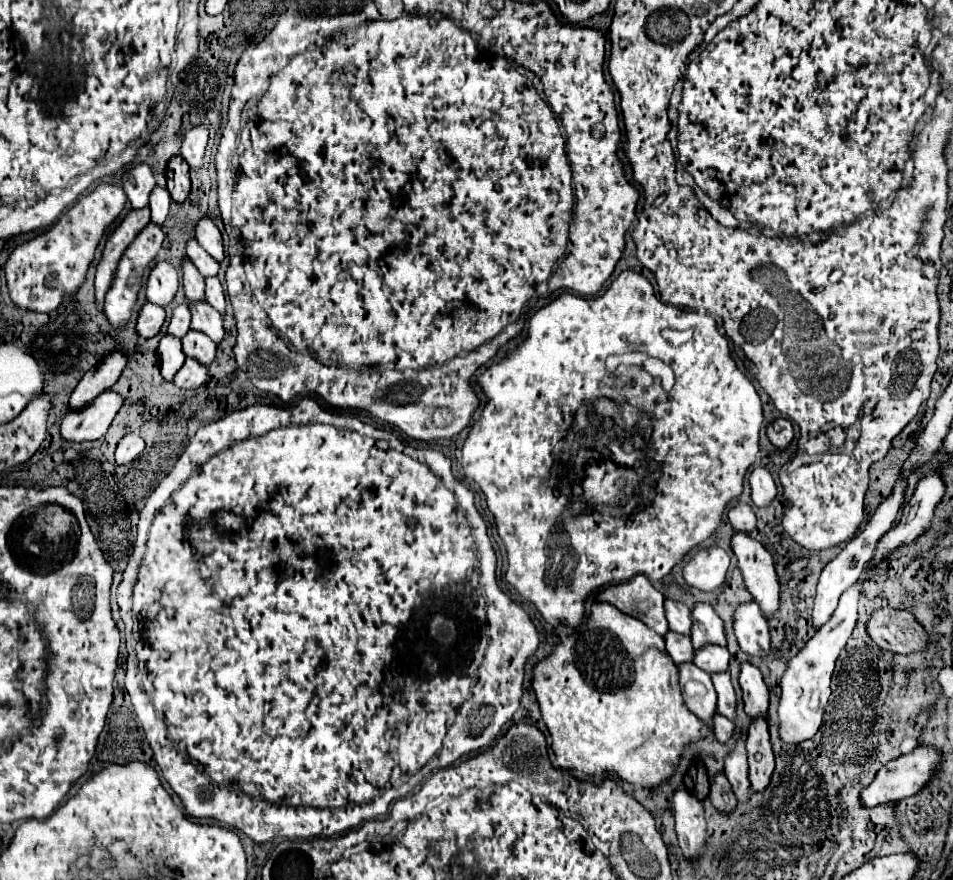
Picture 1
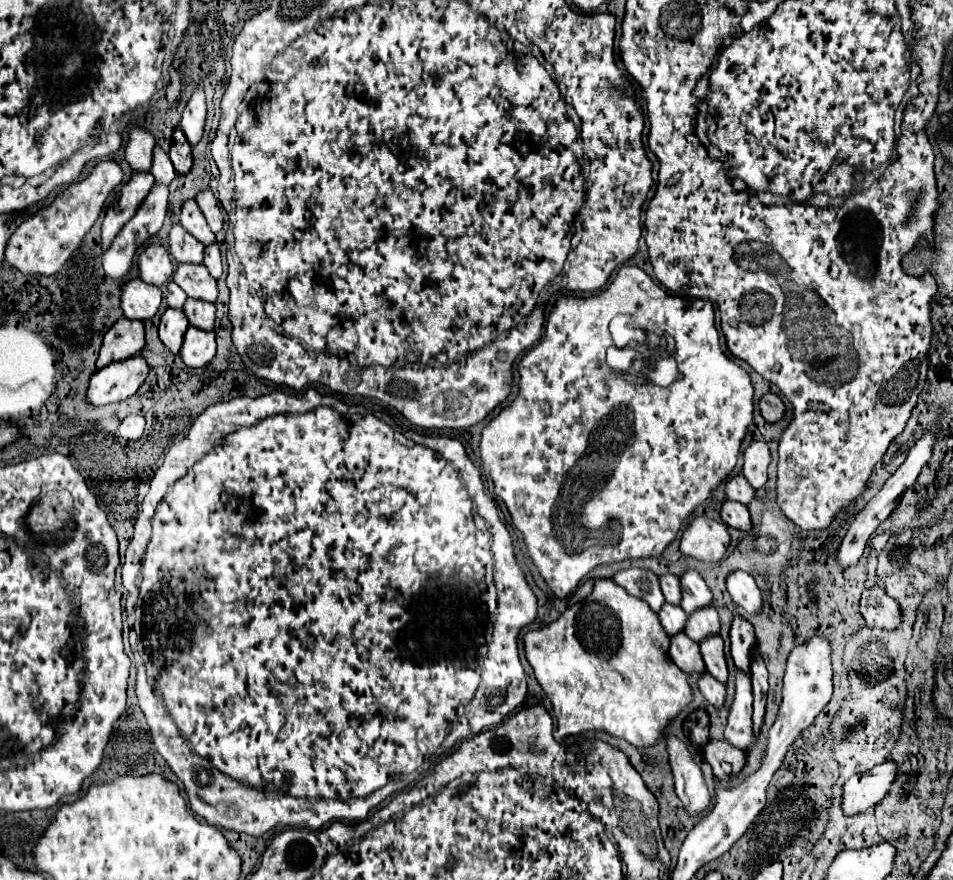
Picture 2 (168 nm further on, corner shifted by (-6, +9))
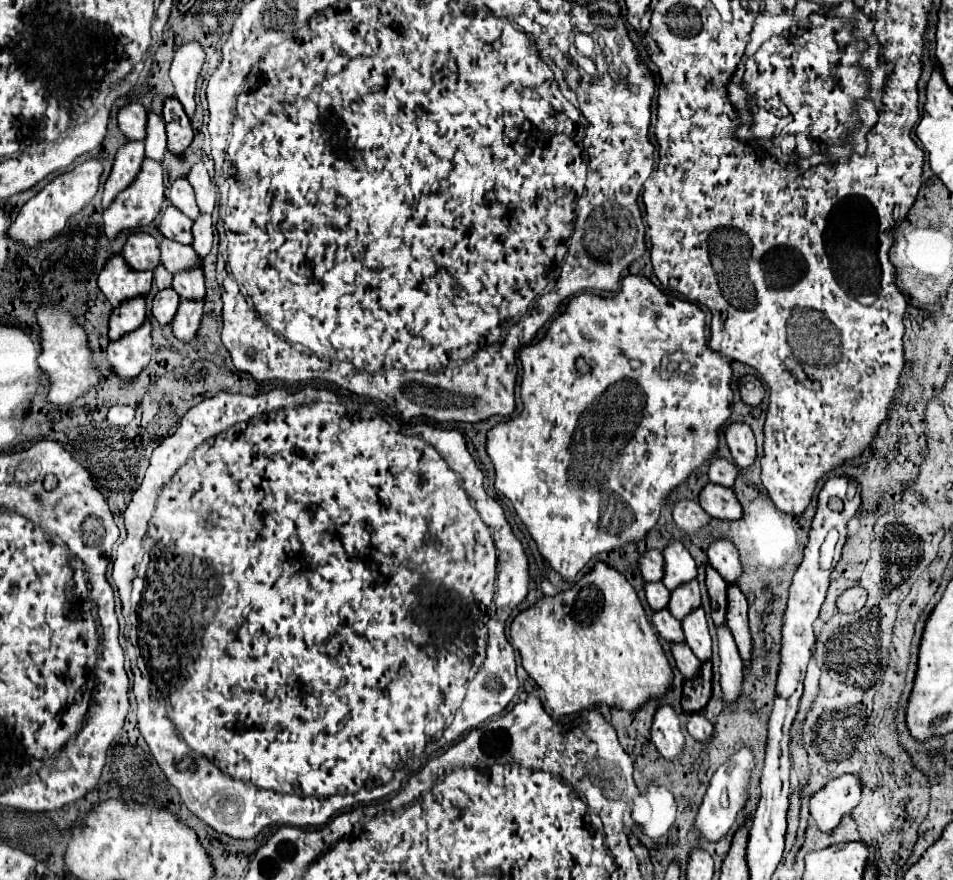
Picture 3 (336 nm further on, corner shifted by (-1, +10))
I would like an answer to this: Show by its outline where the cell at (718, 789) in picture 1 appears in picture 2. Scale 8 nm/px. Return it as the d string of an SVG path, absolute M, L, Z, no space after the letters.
M710 739L710 743L704 747L704 759L712 765L714 777L720 781L728 781L726 775L726 767L730 767L730 773L740 773L746 767L746 753L732 747L728 741L714 741Z

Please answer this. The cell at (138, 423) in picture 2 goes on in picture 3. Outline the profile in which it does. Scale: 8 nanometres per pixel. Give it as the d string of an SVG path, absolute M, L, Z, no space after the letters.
M115 404L109 408L107 412L107 420L115 426L125 426L129 424L131 420L135 418L135 410L131 406L125 406L125 404Z

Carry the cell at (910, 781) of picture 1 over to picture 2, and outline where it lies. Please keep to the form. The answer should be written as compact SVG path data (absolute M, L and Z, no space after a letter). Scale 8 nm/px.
M884 761L866 773L858 773L844 783L842 809L846 815L856 815L876 807L896 781L896 763Z

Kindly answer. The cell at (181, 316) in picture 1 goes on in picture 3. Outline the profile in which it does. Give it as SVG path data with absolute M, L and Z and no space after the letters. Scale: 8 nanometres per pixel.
M159 264L155 270L153 270L153 280L155 280L155 284L157 284L157 288L159 290L163 290L163 288L169 288L171 286L171 280L173 280L173 276L171 276L171 272L167 272L167 268L163 268L163 264Z

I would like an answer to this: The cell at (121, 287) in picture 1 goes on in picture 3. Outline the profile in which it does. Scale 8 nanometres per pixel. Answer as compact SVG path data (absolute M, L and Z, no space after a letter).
M143 160L139 176L135 176L133 184L129 184L123 192L119 192L119 196L115 196L115 200L111 202L111 206L107 206L103 210L103 220L105 220L105 234L109 240L113 240L121 230L133 230L133 228L141 228L147 226L155 220L161 204L163 204L163 170L161 164L155 160Z

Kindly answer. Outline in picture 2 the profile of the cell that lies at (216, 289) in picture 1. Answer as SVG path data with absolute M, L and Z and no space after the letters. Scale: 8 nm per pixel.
M210 245L204 249L204 265L210 271L210 275L214 279L220 279L222 275L222 259L220 259L220 251L218 245Z

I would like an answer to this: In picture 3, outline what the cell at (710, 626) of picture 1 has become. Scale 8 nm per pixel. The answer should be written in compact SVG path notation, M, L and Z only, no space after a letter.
M671 540L665 550L663 550L663 558L665 558L665 574L663 574L663 584L673 590L683 582L689 582L697 576L697 568L695 568L695 560L691 558L689 550L683 546L683 542L679 540Z

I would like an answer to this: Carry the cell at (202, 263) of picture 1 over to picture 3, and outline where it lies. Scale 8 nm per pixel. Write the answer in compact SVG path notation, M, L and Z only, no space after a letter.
M177 178L171 184L169 200L171 200L171 204L175 204L175 208L179 208L191 220L195 220L199 216L199 208L197 208L197 202L195 202L195 192L193 192L191 184L187 182L187 178Z

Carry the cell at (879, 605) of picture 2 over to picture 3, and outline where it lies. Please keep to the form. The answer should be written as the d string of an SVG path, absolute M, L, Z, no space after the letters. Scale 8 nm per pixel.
M853 586L843 590L843 594L837 598L837 608L841 612L855 612L863 608L867 602L867 592L861 586Z

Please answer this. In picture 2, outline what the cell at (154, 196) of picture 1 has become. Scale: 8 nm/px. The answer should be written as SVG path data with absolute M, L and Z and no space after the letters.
M160 147L154 149L154 161L152 161L150 173L154 175L158 185L170 185L172 179L176 177L176 171L174 171L174 165L172 165L170 157Z

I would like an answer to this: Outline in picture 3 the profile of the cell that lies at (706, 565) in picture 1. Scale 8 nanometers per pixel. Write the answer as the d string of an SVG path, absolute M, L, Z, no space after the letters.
M679 500L673 506L673 520L683 532L693 534L693 532L699 532L709 522L709 516L707 516L707 512L703 512L699 502Z

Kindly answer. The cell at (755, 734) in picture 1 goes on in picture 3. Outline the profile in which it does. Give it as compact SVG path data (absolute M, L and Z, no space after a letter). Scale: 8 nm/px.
M727 584L727 626L735 636L739 654L747 664L751 660L751 634L747 624L747 600L737 584Z

